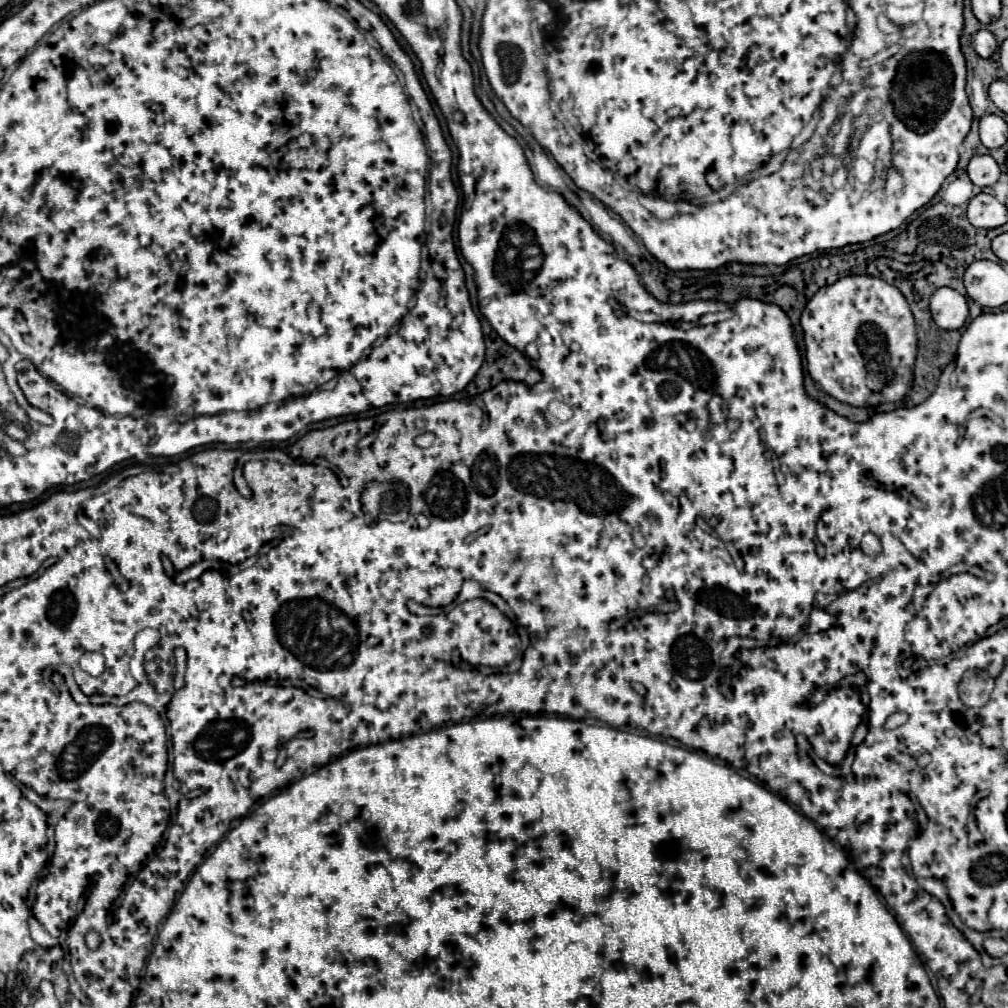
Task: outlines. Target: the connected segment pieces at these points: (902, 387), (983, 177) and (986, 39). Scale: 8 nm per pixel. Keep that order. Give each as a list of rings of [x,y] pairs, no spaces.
[[[851,275],[821,287],[801,315],[807,369],[813,381],[841,403],[875,407],[901,401],[913,387],[917,329],[909,303],[887,281]]]
[[[975,155],[969,161],[967,173],[977,187],[993,187],[1001,175],[999,165],[991,155]]]
[[[981,29],[975,33],[975,51],[979,53],[979,57],[989,59],[997,49],[997,41],[993,37],[993,33],[989,33],[987,29]]]

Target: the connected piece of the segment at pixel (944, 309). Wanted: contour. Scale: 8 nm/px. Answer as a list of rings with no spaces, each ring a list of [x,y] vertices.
[[[943,287],[943,291],[935,291],[931,297],[931,315],[941,329],[961,329],[969,317],[967,299],[961,293]]]

